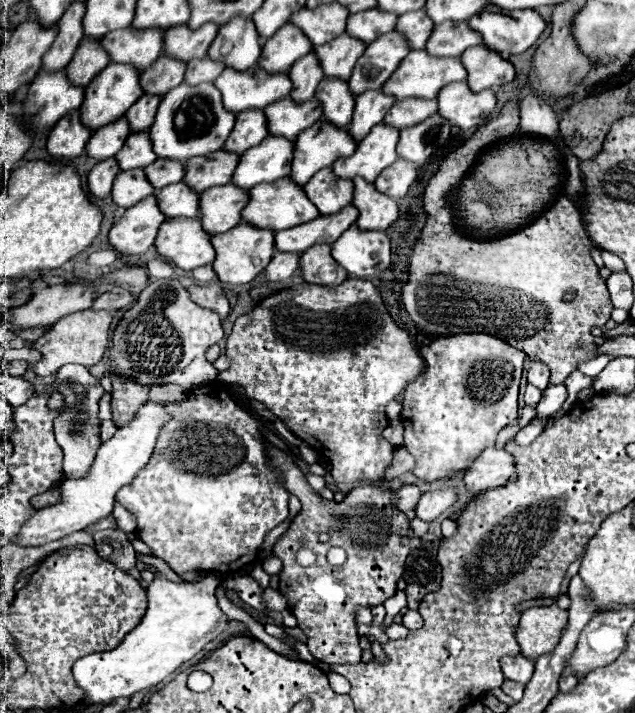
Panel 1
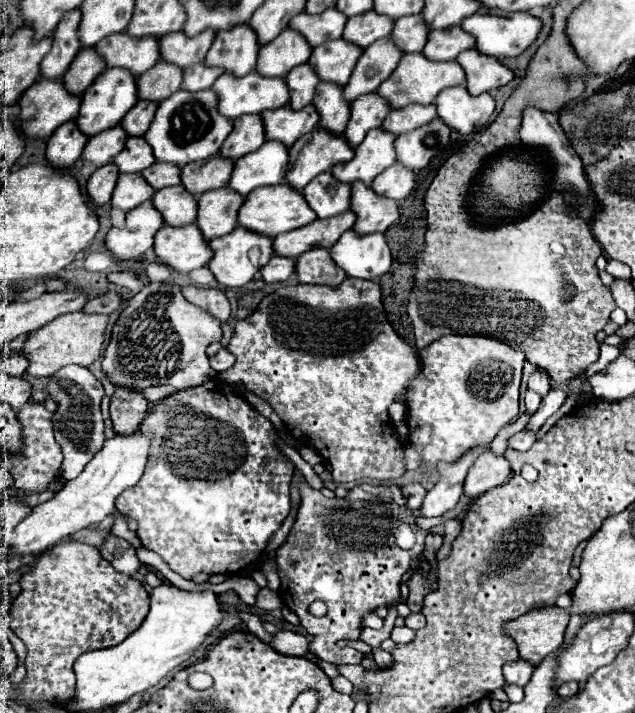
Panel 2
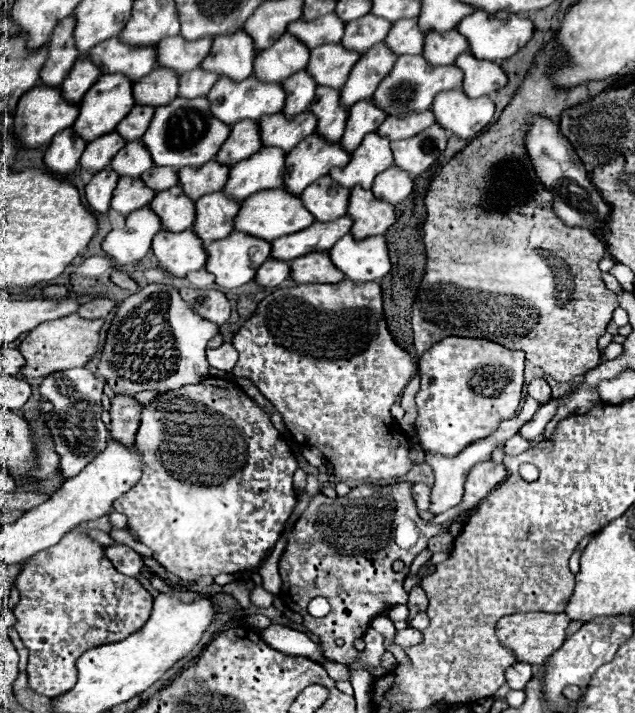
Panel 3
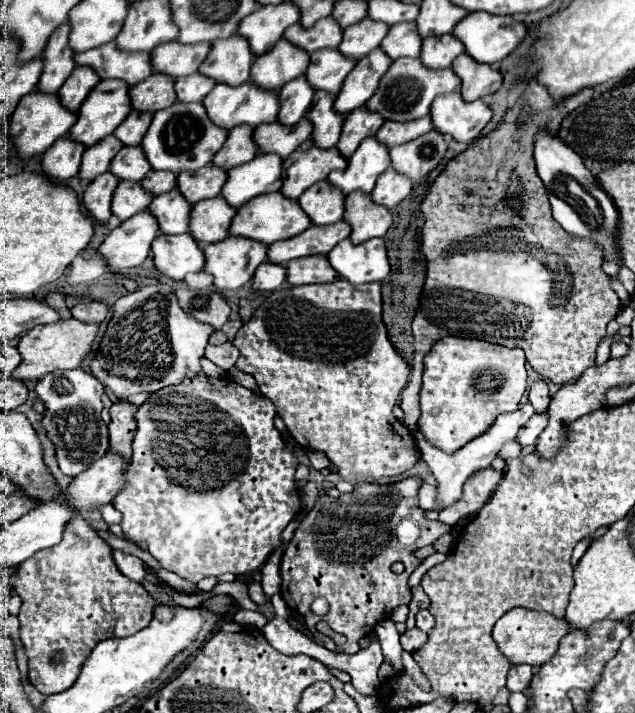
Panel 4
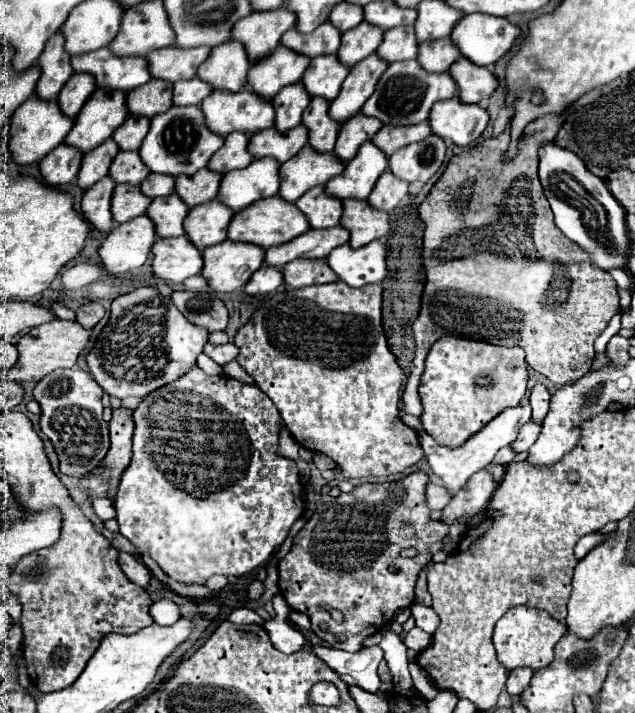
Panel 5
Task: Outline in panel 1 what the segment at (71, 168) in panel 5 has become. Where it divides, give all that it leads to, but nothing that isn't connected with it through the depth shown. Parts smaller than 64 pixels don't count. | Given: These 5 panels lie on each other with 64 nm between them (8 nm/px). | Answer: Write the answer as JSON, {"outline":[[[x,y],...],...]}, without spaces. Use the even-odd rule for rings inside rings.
{"outline":[[[76,112],[72,114],[72,118],[64,118],[64,122],[56,126],[56,130],[52,130],[52,134],[48,136],[46,150],[52,158],[74,160],[84,152],[84,146],[90,136],[92,134],[88,134],[88,130],[80,126],[80,112]]]}

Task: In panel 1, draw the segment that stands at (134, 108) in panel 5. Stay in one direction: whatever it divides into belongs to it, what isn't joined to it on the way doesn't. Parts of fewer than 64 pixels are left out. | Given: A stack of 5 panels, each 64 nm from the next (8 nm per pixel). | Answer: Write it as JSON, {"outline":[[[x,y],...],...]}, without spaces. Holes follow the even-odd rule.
{"outline":[[[160,56],[144,74],[140,74],[140,86],[144,94],[150,96],[164,96],[172,88],[180,86],[184,80],[184,62],[174,62],[174,58]]]}

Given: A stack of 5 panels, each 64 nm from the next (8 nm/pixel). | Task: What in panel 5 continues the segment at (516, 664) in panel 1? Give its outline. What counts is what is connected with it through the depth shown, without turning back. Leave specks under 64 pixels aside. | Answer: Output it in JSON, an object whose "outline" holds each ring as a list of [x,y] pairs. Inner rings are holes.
{"outline":[[[512,670],[512,672],[508,674],[508,682],[506,682],[508,694],[520,696],[524,690],[528,690],[532,674],[534,674],[534,670]]]}

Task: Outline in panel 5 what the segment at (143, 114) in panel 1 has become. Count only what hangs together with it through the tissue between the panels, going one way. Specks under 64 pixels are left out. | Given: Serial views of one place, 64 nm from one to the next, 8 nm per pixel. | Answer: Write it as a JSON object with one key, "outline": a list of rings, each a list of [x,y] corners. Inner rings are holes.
{"outline":[[[126,118],[126,122],[116,130],[116,134],[112,134],[112,140],[120,146],[122,152],[138,150],[148,134],[148,128],[150,128],[148,118]]]}

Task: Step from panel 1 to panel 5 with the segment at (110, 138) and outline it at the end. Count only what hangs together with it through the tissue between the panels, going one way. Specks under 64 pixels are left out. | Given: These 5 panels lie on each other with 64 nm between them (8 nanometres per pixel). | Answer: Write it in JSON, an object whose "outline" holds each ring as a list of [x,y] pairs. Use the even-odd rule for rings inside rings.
{"outline":[[[108,138],[108,142],[104,142],[104,146],[100,146],[100,150],[92,150],[92,154],[86,154],[82,158],[82,166],[80,166],[80,172],[76,178],[78,186],[82,190],[88,190],[96,182],[100,182],[104,176],[108,176],[110,164],[118,152],[120,152],[120,148],[116,146],[116,142],[112,142]]]}

